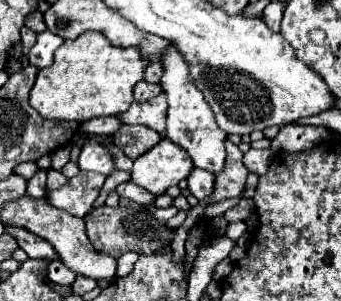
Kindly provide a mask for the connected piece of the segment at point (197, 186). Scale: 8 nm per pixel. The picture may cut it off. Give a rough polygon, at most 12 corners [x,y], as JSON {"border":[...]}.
{"border":[[193,169],[189,191],[199,199],[213,195],[213,173]]}

